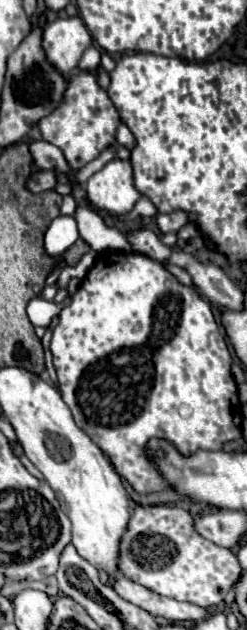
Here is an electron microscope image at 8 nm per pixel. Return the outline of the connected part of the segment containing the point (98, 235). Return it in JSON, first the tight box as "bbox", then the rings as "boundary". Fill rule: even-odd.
{"bbox":[73,184,133,252],"boundary":[[[75,184],[73,198],[77,200],[77,210],[75,210],[75,220],[79,226],[81,238],[95,250],[95,252],[133,252],[131,246],[127,246],[125,234],[121,234],[117,228],[109,228],[101,216],[89,208],[85,200],[85,190],[81,184]]]}

